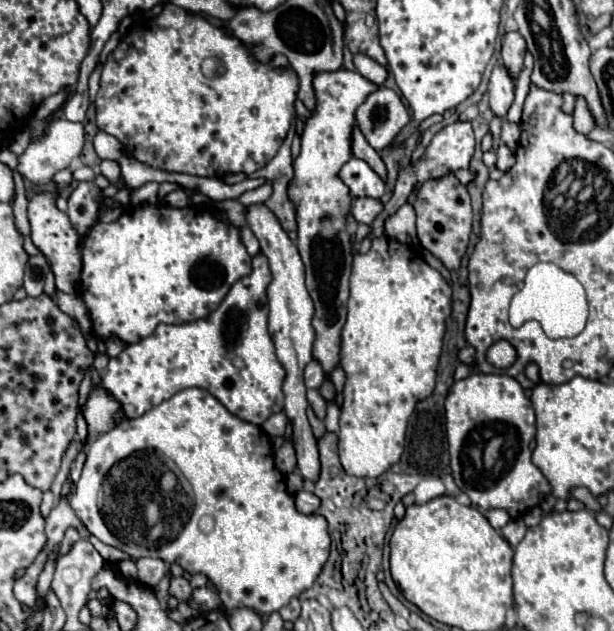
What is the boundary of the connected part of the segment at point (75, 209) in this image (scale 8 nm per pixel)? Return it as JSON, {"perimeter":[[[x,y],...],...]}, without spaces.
{"perimeter":[[[78,182],[78,186],[70,192],[66,216],[70,218],[74,230],[78,230],[80,238],[98,222],[100,202],[102,190],[94,182]]]}

